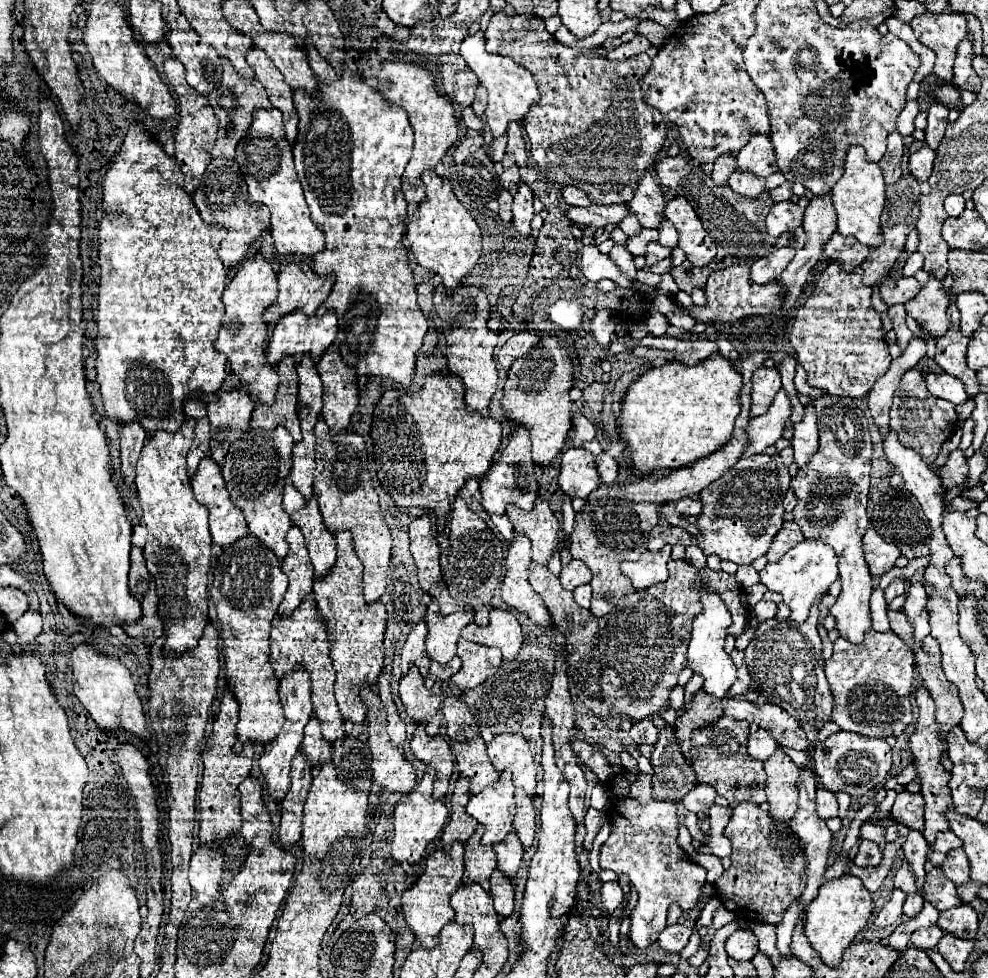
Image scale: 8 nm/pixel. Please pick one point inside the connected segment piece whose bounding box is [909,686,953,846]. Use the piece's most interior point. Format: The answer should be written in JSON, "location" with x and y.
{"location":[926,744]}

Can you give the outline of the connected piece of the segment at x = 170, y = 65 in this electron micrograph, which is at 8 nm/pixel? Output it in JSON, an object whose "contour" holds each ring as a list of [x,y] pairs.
{"contour":[[[169,58],[169,60],[165,60],[163,70],[165,70],[165,76],[169,78],[169,84],[173,86],[173,90],[183,90],[183,84],[185,84],[185,68],[183,68],[183,64],[177,58]]]}

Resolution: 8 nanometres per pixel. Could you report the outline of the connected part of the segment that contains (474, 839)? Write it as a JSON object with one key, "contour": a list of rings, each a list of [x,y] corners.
{"contour":[[[479,824],[473,836],[465,842],[465,872],[463,872],[463,884],[481,884],[485,890],[489,890],[489,878],[491,872],[497,868],[495,850],[481,844],[485,828]]]}

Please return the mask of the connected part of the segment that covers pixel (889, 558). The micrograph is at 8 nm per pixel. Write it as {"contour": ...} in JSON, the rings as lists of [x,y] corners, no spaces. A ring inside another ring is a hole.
{"contour":[[[873,528],[863,536],[863,550],[873,578],[881,578],[885,572],[889,572],[895,566],[895,560],[901,556],[899,548],[885,542]]]}

